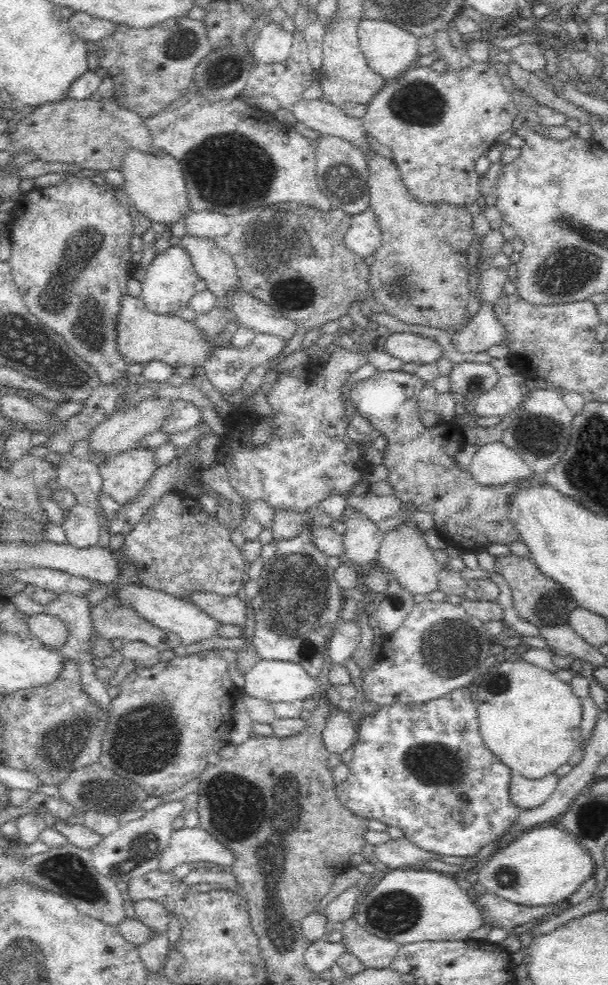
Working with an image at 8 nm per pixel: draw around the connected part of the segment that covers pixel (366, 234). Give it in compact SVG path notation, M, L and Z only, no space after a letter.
M366 209L362 214L350 217L350 228L344 238L347 250L363 259L371 256L382 245L382 232L375 212Z

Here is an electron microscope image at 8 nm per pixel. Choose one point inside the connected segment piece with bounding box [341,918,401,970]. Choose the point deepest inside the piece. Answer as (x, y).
(373, 952)

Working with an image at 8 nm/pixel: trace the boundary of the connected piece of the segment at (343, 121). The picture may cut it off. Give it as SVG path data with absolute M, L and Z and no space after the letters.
M319 98L302 100L294 104L291 111L297 122L302 122L304 126L320 132L321 135L352 141L364 155L370 150L363 122L348 115L343 107L337 107L324 98Z

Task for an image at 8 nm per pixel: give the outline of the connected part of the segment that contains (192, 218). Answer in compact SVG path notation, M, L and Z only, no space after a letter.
M190 212L185 219L186 234L215 241L230 232L230 218L220 212Z

